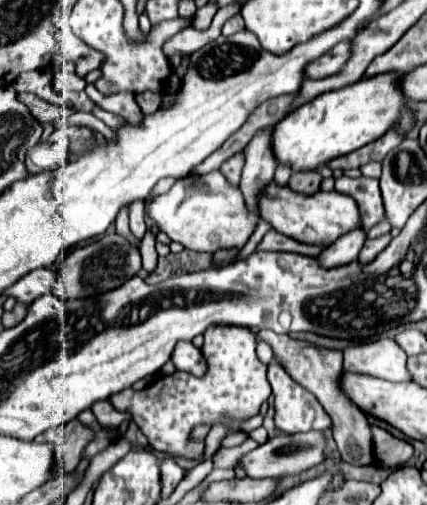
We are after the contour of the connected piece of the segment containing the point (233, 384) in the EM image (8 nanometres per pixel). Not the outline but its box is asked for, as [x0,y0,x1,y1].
[110,327,272,461]

